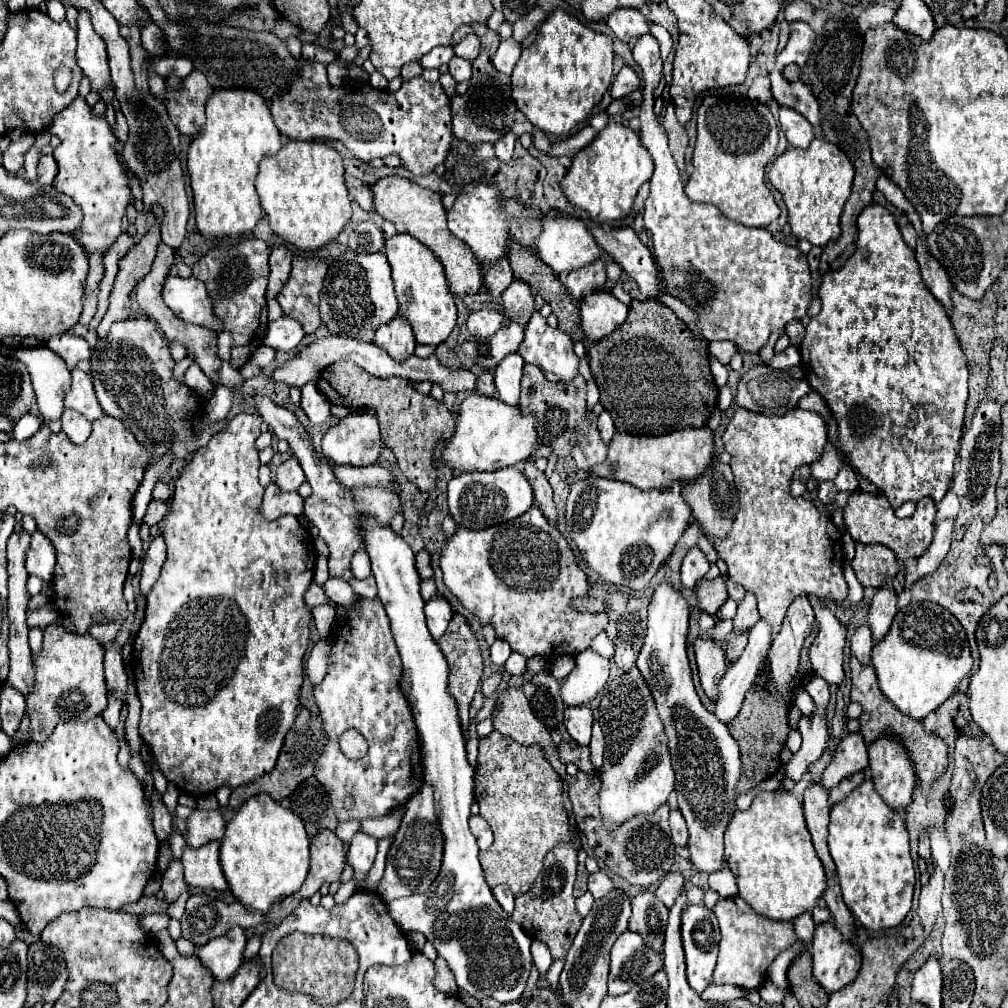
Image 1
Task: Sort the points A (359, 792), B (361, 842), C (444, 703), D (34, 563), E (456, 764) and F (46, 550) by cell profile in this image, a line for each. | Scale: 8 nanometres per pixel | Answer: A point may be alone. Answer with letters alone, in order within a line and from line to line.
A
B
C E
D F

